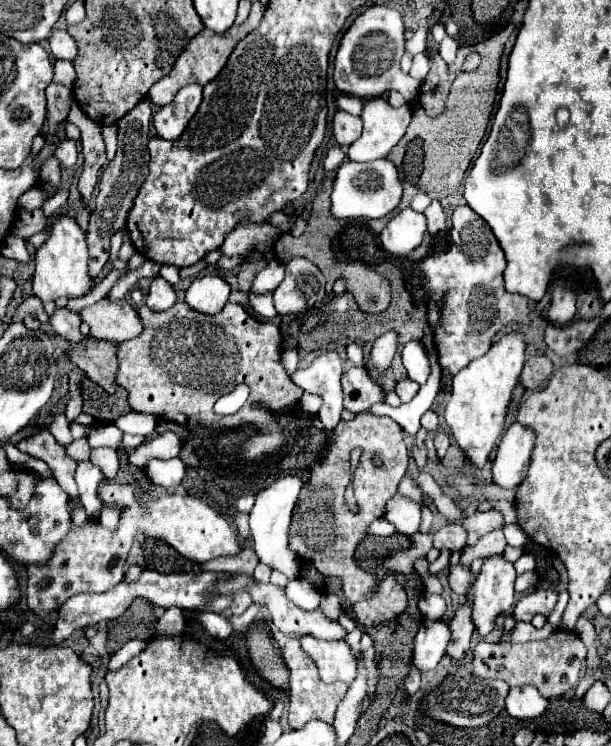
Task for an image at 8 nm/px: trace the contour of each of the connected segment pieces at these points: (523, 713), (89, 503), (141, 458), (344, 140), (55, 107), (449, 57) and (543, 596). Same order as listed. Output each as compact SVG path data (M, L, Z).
M517 686L509 690L505 698L505 708L509 716L527 720L541 716L547 708L547 700L535 690L535 686Z
M79 462L77 472L75 472L75 480L79 484L81 504L85 506L91 522L99 520L99 514L103 508L103 502L99 502L99 494L97 494L99 482L103 482L103 478L105 478L105 474L97 466L93 466L91 462Z
M165 432L165 434L157 436L155 440L141 444L133 454L129 454L129 460L131 460L131 464L145 466L145 462L149 462L151 458L171 460L171 458L179 456L179 450L181 450L179 436L175 432Z
M337 112L333 118L333 136L337 144L341 146L351 146L355 138L361 134L361 118L347 114L347 112Z
M51 82L45 90L47 96L47 118L49 118L49 134L47 140L51 140L55 136L55 124L63 122L67 118L67 98L69 98L69 88L63 84L55 84Z
M445 36L443 42L439 44L439 54L441 54L441 58L443 58L447 64L451 64L451 62L455 60L455 52L457 52L457 42L455 42L451 36Z
M535 590L527 596L523 596L515 606L515 618L523 622L531 622L535 614L549 616L553 606L557 604L557 592L553 590Z

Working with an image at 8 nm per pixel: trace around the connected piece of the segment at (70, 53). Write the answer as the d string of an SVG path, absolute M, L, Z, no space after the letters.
M55 30L49 38L51 42L51 52L55 58L63 58L63 60L75 60L77 56L77 42L69 36L67 30Z

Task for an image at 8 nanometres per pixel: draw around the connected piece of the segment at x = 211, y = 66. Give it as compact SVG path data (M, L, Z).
M255 2L253 6L251 6L251 14L249 14L249 18L241 24L241 26L231 26L227 32L223 32L223 34L217 34L217 32L211 32L211 30L201 30L195 38L191 38L191 42L187 44L187 48L181 52L181 56L177 58L177 62L173 64L173 70L165 76L165 78L161 78L159 82L155 82L153 86L151 86L151 104L155 104L155 106L167 106L171 100L173 100L173 96L183 88L183 86L187 86L187 84L201 84L201 86L205 86L207 82L211 82L219 72L221 72L221 68L225 66L225 62L227 62L227 58L229 58L229 54L233 52L233 48L237 46L237 42L241 40L241 38L245 38L249 32L253 32L257 26L259 26L259 22L261 22L261 18L263 18L263 12L265 12L265 6L261 4L261 2Z

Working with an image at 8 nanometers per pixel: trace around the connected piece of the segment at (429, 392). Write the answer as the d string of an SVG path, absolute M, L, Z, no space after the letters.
M431 346L431 352L429 352L429 364L431 364L431 374L429 374L429 380L419 388L417 396L409 402L409 404L403 404L399 408L393 408L389 404L383 402L383 414L393 418L397 424L401 424L401 428L407 432L407 434L417 434L421 424L421 416L431 408L437 392L439 392L439 386L441 386L441 366L439 366L439 358L437 358L437 350L435 346Z

